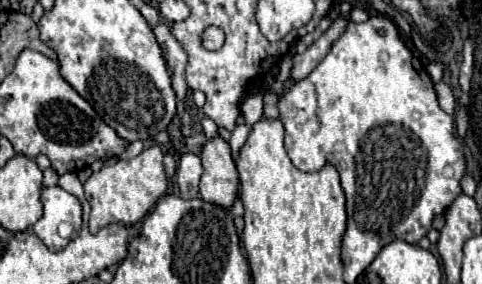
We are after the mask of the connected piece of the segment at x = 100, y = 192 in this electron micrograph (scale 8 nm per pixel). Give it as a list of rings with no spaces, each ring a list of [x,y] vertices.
[[[158,145],[146,147],[138,157],[134,159],[120,159],[116,165],[102,167],[98,173],[92,173],[90,179],[84,183],[84,195],[90,203],[90,219],[88,227],[90,233],[98,233],[102,227],[112,223],[140,223],[150,209],[156,205],[160,197],[166,195],[168,189],[168,177],[162,165],[162,151]]]

